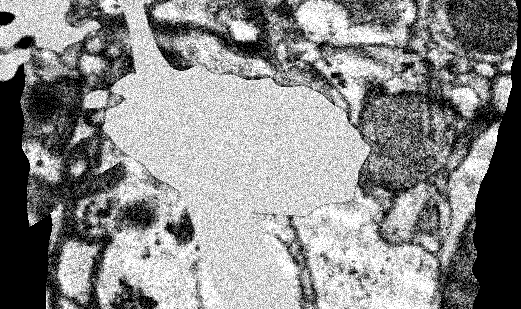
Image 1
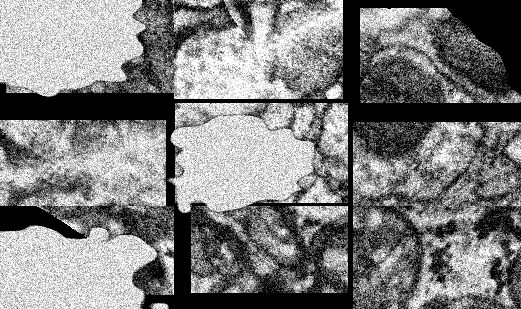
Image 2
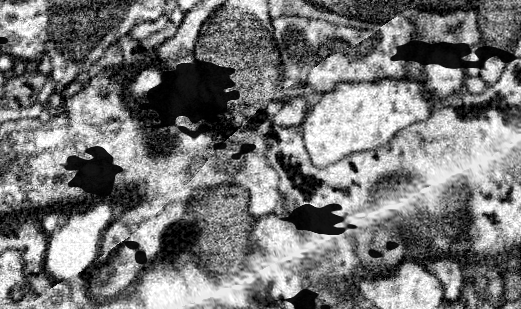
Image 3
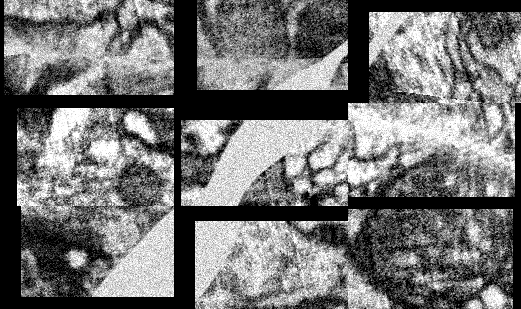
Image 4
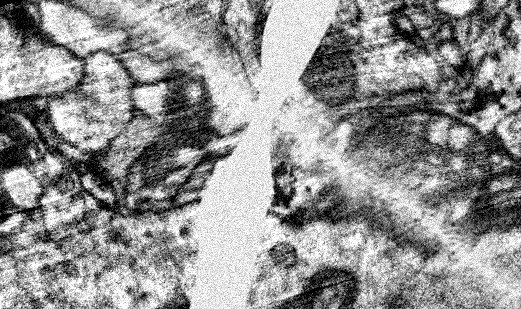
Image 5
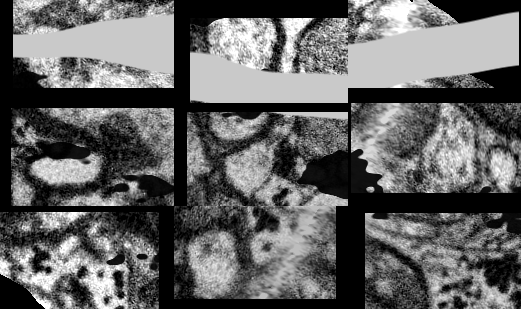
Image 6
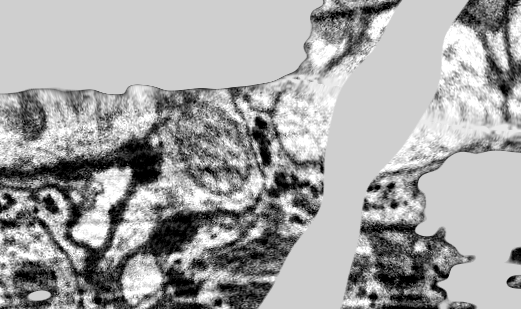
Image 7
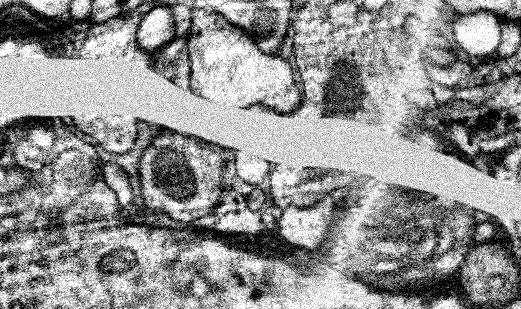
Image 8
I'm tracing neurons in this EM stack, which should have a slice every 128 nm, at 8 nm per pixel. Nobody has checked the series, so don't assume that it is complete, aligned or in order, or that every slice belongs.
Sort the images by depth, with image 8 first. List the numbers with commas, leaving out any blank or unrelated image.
8, 5, 4, 2, 6, 3, 7, 1

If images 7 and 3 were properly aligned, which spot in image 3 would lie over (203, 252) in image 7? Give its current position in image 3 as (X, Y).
(227, 264)

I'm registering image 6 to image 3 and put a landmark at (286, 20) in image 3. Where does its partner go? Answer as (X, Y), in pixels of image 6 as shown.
(380, 24)

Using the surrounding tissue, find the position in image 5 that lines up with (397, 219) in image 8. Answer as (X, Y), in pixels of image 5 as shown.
(415, 163)

